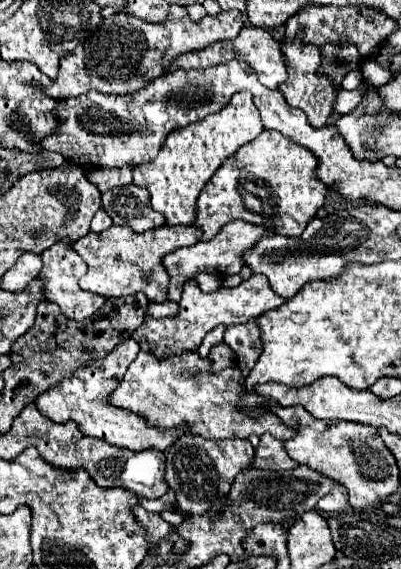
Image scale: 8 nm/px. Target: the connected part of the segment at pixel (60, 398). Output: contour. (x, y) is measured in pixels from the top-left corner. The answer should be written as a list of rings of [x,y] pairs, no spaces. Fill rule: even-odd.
[[[127,339],[127,341],[119,343],[105,359],[93,361],[87,369],[79,369],[73,377],[65,379],[63,383],[55,385],[53,389],[41,393],[35,399],[37,409],[41,411],[41,415],[49,417],[55,423],[65,423],[71,419],[77,423],[77,427],[83,435],[103,439],[117,447],[125,447],[131,451],[145,451],[145,449],[165,451],[183,433],[189,431],[189,425],[179,425],[175,429],[161,431],[155,425],[147,425],[143,421],[143,417],[139,417],[137,413],[131,413],[129,409],[115,409],[115,405],[111,405],[111,401],[109,401],[111,391],[115,391],[115,387],[123,379],[127,367],[137,357],[137,353],[139,353],[139,343],[135,339]]]

